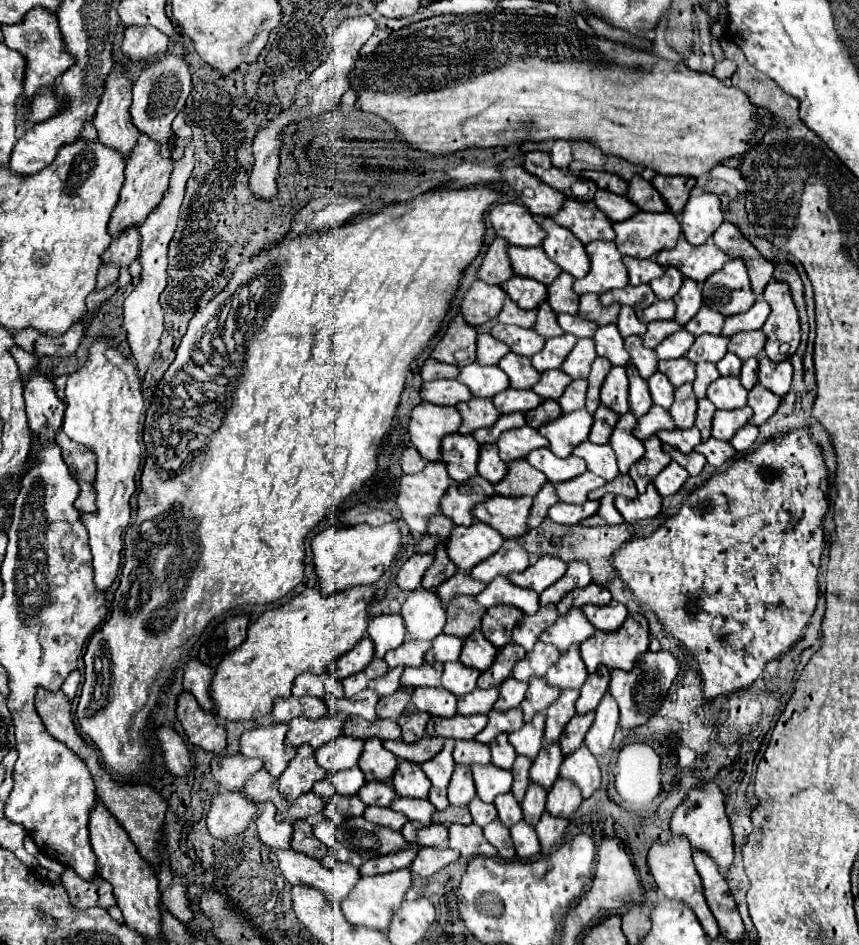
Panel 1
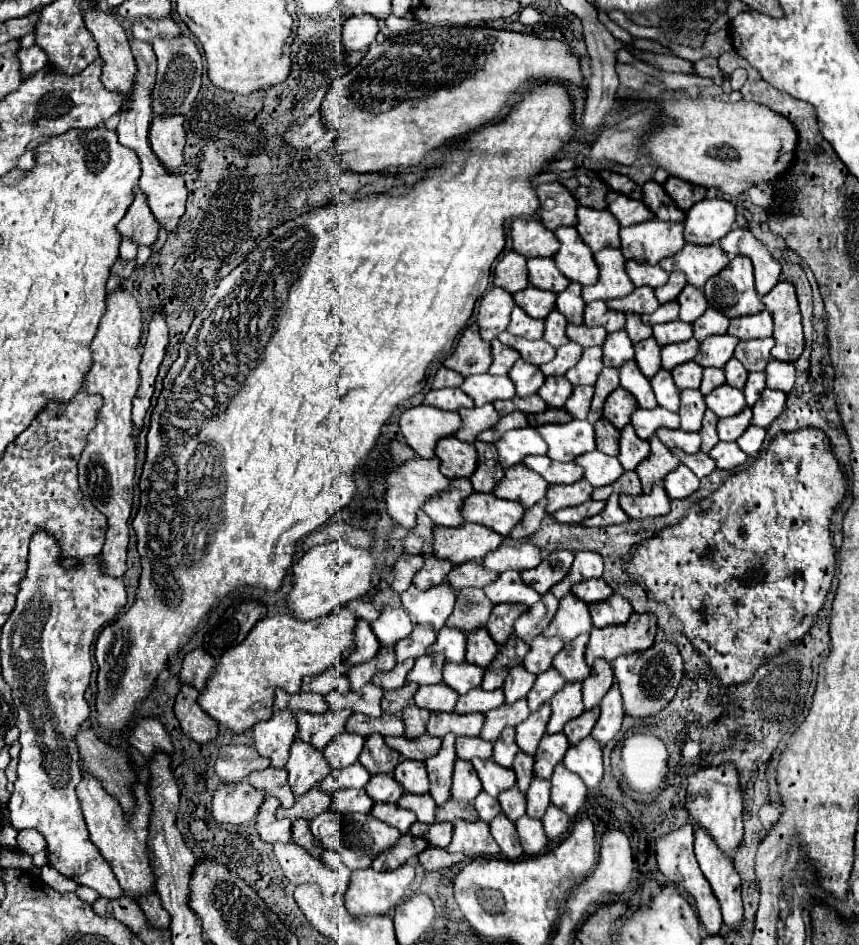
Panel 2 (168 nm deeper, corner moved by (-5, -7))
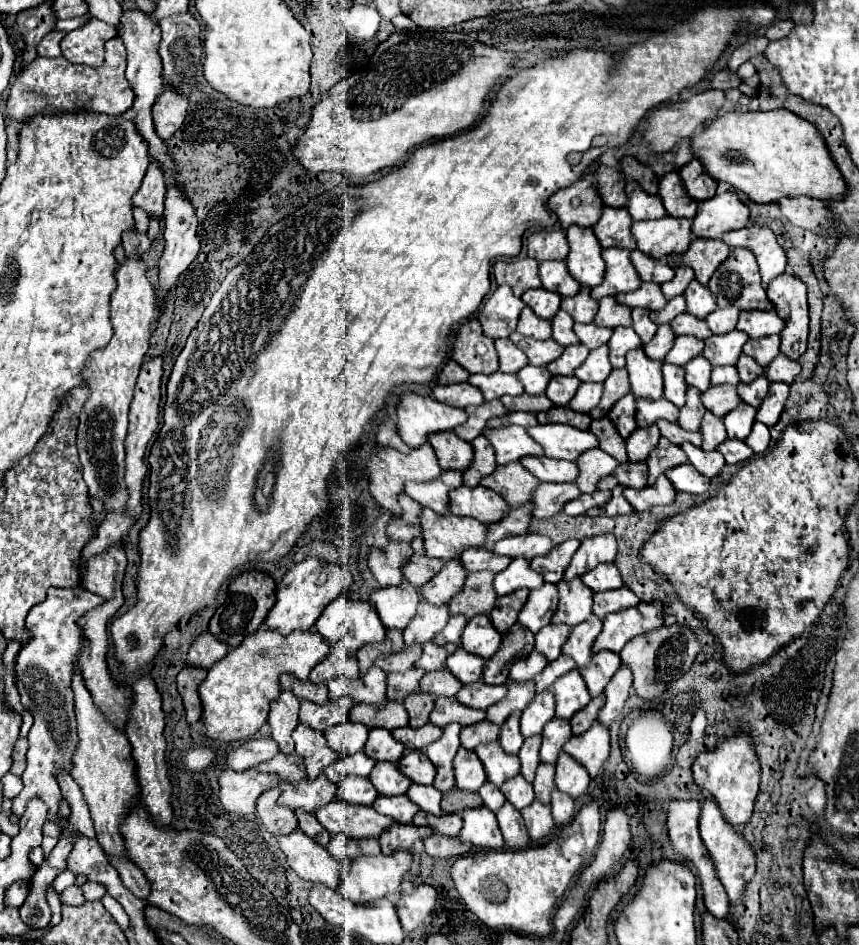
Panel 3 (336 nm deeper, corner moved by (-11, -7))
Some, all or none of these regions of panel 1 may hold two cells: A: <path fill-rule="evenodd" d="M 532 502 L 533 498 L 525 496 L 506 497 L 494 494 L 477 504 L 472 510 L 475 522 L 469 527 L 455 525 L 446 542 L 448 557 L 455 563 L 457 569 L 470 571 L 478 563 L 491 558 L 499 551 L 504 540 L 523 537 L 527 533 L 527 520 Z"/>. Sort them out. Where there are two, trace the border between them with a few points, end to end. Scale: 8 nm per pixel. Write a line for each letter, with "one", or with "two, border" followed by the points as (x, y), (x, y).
A: two, border (475, 520), (489, 524), (505, 539)

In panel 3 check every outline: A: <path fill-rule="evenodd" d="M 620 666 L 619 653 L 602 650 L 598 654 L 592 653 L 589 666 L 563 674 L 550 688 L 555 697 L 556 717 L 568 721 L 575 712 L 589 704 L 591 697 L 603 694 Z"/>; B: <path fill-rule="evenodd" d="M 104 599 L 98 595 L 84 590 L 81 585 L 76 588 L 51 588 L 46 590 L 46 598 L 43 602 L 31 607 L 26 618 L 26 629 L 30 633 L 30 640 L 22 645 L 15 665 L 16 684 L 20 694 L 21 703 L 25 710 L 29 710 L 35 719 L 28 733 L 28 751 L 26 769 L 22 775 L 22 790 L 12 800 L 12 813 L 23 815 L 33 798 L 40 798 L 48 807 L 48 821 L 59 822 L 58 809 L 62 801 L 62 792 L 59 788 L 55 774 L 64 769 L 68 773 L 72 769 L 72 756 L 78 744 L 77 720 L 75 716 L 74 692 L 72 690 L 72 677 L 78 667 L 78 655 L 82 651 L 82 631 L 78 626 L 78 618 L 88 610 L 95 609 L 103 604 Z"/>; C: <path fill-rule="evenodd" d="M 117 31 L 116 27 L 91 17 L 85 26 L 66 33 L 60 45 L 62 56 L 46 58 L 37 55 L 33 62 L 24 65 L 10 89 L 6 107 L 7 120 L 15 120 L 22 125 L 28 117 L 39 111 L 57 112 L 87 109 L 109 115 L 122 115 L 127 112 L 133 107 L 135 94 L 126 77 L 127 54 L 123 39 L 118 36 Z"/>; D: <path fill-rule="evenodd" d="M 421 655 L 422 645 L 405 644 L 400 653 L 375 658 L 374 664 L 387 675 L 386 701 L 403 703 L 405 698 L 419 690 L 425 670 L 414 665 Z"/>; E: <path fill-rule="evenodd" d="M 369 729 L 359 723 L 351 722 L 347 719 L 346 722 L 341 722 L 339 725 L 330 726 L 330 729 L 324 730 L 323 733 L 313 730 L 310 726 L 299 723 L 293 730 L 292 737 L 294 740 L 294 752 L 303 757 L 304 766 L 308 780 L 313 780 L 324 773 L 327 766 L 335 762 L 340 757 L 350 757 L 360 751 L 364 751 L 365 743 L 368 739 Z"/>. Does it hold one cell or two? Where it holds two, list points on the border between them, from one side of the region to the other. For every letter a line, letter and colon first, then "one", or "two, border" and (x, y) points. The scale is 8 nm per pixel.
A: two, border (580, 669), (579, 672), (582, 680), (592, 696)
B: one
C: two, border (117, 35), (104, 45), (103, 61), (100, 65), (72, 63), (62, 56)
D: two, border (414, 667), (405, 669), (402, 672), (390, 672), (387, 675)
E: two, border (323, 733), (322, 736), (326, 743), (340, 756)

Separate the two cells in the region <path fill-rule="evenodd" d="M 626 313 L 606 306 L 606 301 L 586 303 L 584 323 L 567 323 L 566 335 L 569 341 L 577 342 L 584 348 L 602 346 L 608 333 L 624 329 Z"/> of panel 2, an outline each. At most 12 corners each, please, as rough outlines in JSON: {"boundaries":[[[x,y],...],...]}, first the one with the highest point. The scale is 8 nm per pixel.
{"boundaries":[[[606,301],[586,303],[584,324],[607,333],[624,329],[626,313]],[[567,323],[569,341],[583,349],[602,346],[607,331],[602,327]]]}

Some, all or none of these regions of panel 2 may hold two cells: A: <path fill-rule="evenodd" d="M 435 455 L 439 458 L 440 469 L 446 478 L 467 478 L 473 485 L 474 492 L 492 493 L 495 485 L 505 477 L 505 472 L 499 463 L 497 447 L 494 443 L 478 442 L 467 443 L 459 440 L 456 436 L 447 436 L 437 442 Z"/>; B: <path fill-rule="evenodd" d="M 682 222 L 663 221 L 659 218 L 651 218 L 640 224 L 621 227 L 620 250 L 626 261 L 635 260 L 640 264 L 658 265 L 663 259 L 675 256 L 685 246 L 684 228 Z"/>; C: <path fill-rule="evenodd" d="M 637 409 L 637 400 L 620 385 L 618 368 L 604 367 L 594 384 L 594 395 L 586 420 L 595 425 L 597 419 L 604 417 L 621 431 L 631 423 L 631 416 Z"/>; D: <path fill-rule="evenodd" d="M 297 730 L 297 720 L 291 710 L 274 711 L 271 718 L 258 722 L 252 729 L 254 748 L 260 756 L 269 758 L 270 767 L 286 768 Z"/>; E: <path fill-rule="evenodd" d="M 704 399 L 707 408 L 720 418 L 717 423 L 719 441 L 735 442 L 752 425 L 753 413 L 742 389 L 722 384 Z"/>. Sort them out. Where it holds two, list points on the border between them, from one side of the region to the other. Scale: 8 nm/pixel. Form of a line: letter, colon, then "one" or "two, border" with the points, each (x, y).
A: two, border (474, 443), (477, 462), (469, 478)
B: one
C: two, border (620, 385), (604, 400), (603, 416)
D: one
E: two, border (748, 407), (734, 414), (720, 419)

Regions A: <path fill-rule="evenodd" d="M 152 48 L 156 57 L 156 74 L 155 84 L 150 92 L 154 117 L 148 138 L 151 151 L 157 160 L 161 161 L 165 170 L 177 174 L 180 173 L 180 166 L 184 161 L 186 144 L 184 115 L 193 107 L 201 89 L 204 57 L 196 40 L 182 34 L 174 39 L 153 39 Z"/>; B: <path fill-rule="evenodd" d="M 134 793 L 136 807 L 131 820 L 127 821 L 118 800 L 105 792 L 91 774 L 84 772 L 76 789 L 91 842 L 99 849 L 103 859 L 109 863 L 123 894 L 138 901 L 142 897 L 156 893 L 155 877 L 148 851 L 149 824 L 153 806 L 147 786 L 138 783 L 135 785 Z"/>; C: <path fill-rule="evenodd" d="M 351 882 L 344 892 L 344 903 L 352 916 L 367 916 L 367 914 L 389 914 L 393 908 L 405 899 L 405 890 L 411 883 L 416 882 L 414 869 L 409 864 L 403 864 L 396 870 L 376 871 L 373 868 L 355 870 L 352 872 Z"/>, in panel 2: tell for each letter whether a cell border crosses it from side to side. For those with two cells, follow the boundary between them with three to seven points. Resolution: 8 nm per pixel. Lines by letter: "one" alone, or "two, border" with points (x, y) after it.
A: two, border (183, 115), (168, 115), (154, 116)
B: one
C: one

